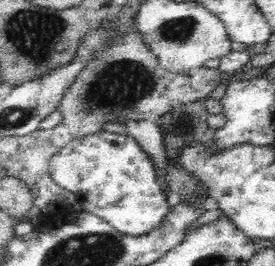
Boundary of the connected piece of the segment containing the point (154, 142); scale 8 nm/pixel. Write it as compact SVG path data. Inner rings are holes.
M128 119L123 123L126 124L129 133L134 135L134 139L140 143L140 147L144 147L144 151L150 153L150 157L152 157L152 160L156 163L156 169L158 169L158 181L164 185L164 189L168 189L163 175L165 165L163 138L157 125L157 119L152 121Z

